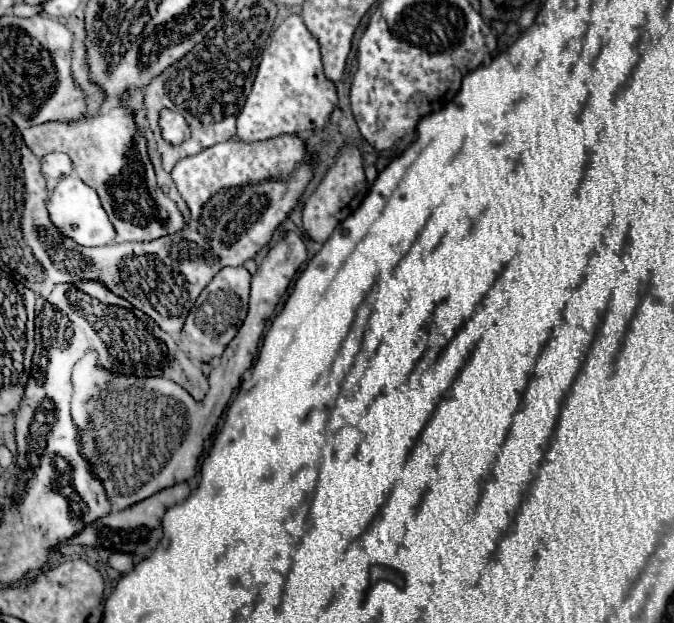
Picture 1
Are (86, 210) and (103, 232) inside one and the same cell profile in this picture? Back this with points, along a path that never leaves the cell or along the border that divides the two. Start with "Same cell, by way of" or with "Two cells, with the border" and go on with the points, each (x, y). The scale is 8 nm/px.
Same cell, by way of (94, 222)

